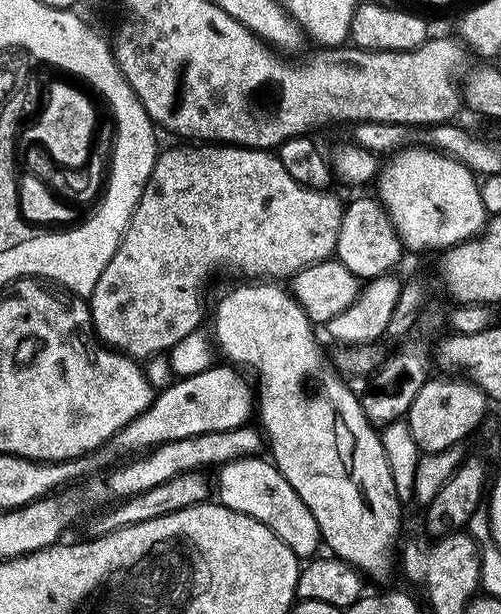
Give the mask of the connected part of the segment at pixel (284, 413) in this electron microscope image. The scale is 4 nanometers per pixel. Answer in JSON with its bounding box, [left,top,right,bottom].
[213,281,404,580]

